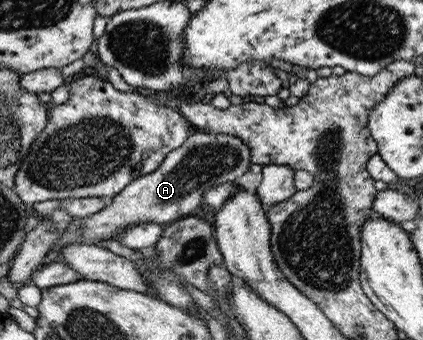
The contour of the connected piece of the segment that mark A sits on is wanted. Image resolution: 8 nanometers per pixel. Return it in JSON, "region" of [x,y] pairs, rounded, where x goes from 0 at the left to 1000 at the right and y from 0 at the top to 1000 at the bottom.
{"region":[[[452,388],[444,403],[440,403],[440,412],[411,441],[404,441],[392,453],[392,459],[383,468],[383,476],[374,485],[374,494],[369,500],[362,500],[355,512],[340,512],[333,521],[317,526],[307,541],[300,541],[298,547],[288,550],[288,559],[279,562],[279,571],[272,571],[267,579],[255,585],[255,594],[246,609],[241,609],[232,624],[217,626],[213,635],[206,635],[203,641],[173,641],[173,647],[189,647],[194,662],[189,671],[177,671],[177,659],[163,653],[163,659],[151,671],[151,682],[147,682],[147,691],[137,700],[137,706],[125,718],[121,732],[104,750],[102,771],[97,776],[104,782],[113,774],[125,774],[139,765],[139,735],[144,732],[144,724],[163,721],[175,715],[189,715],[189,718],[227,718],[234,709],[241,706],[260,706],[260,703],[274,703],[274,694],[279,694],[279,682],[288,682],[288,676],[298,676],[298,668],[305,668],[307,662],[329,656],[329,653],[362,653],[369,659],[376,659],[381,665],[390,665],[400,656],[407,656],[409,650],[416,650],[418,644],[433,641],[435,635],[444,635],[459,612],[463,612],[473,600],[473,588],[480,585],[480,571],[492,559],[499,547],[511,547],[513,541],[530,538],[530,535],[551,535],[558,529],[558,524],[567,524],[577,506],[586,503],[586,488],[591,488],[593,476],[591,471],[591,450],[589,441],[565,406],[558,406],[556,400],[544,400],[537,394],[501,394],[501,391],[482,391],[482,388]]]}

